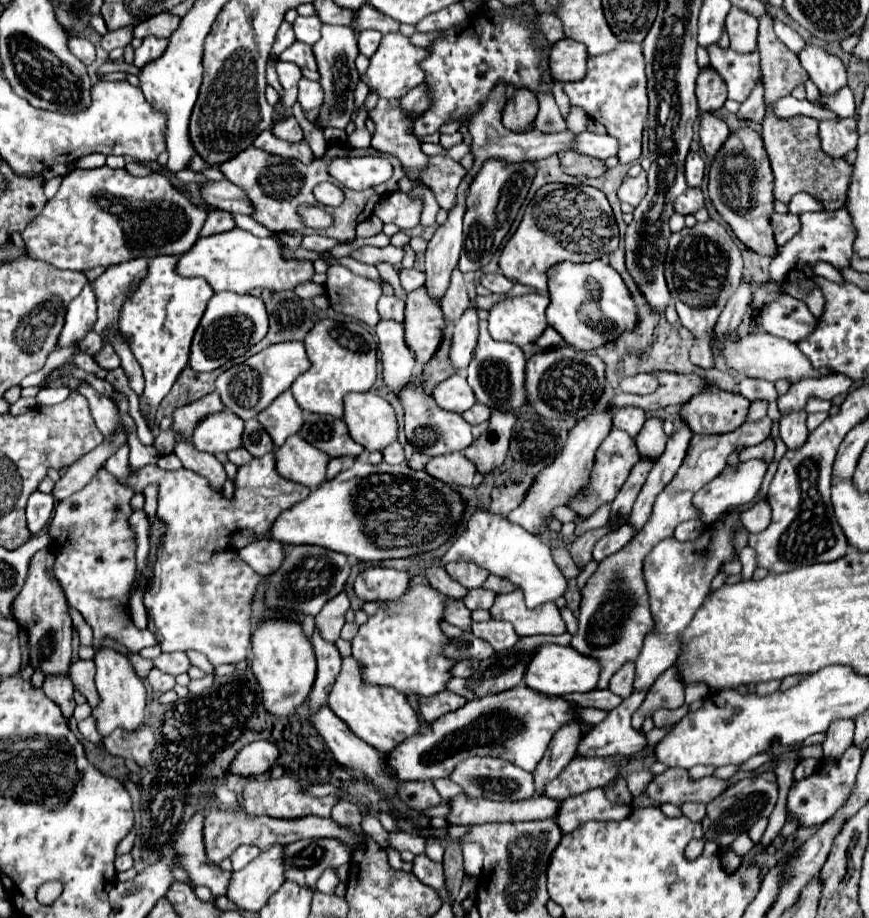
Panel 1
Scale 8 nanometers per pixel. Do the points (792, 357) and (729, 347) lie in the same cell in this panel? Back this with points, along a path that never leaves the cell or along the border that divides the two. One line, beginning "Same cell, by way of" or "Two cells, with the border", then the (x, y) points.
Same cell, by way of (761, 356)

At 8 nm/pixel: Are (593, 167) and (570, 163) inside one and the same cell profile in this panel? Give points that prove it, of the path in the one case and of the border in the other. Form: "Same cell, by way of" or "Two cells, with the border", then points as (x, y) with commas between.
Same cell, by way of (581, 166)

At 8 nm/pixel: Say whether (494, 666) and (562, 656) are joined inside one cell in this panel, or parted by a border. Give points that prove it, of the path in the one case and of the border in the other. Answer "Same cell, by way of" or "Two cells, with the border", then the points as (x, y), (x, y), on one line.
Two cells, with the border (524, 684), (527, 667), (529, 667), (533, 655), (537, 649), (541, 648), (541, 645), (552, 643), (570, 646)

